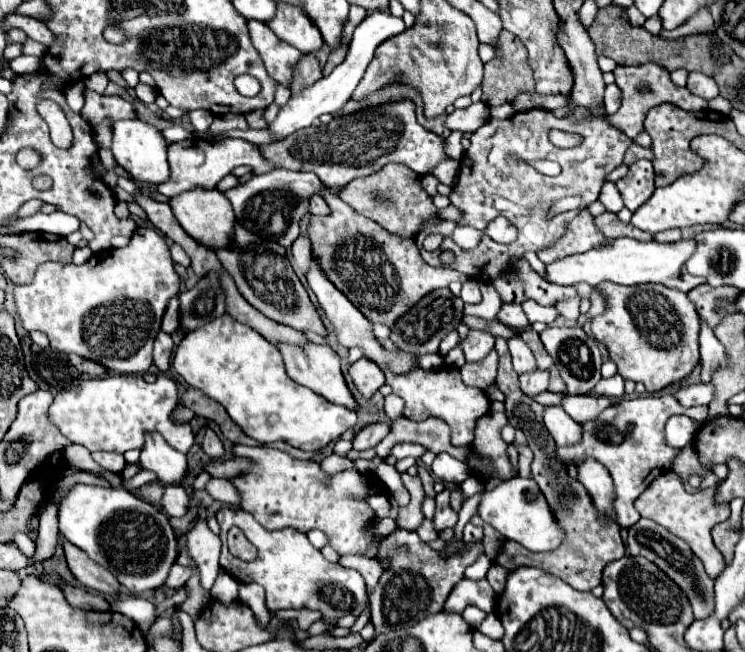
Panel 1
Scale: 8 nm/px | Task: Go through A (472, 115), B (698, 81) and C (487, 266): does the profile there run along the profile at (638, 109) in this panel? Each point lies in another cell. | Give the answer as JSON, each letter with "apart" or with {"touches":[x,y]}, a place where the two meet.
{"A":"apart","B":{"touches":[695,94]},"C":{"touches":[617,129]}}

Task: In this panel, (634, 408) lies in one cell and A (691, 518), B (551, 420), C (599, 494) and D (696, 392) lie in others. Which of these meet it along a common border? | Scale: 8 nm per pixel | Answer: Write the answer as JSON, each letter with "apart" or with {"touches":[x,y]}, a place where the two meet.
{"A":{"touches":[643,490]},"B":{"touches":[580,435]},"C":{"touches":[609,475]},"D":{"touches":[685,406]}}

